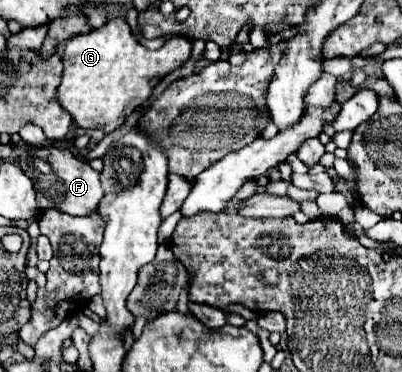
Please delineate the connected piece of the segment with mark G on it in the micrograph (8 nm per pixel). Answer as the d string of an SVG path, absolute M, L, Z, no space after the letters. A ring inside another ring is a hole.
M111 19L103 27L75 35L67 41L63 51L65 71L57 89L57 99L79 127L109 133L123 125L125 117L147 101L161 77L181 67L189 55L191 41L185 37L169 37L161 49L149 51L133 39L125 19ZM99 85L105 89L97 95Z

